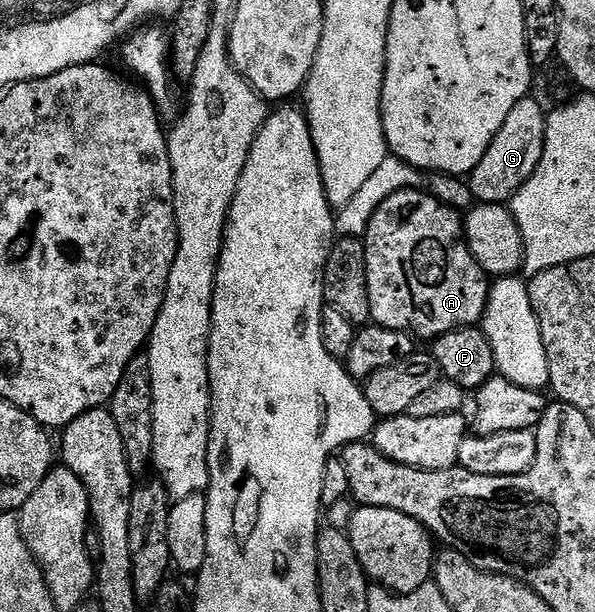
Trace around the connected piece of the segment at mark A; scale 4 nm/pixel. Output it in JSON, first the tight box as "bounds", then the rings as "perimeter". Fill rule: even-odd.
{"bounds":[363,188,491,338],"perimeter":[[[421,188],[399,190],[399,194],[391,194],[391,198],[375,210],[375,218],[371,218],[363,239],[371,320],[376,327],[412,333],[417,338],[436,338],[456,328],[480,325],[489,301],[491,280],[467,246],[460,211],[449,208]]]}

